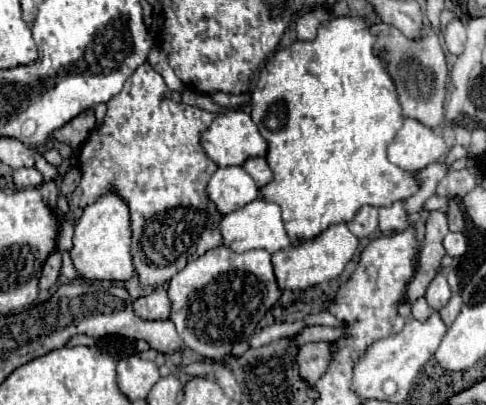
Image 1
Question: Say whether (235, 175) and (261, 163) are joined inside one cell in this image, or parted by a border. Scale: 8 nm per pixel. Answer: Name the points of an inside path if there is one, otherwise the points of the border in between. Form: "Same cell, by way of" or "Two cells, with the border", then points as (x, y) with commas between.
Two cells, with the border (243, 165), (243, 168), (245, 168), (245, 170), (251, 175), (251, 178), (253, 178), (253, 180), (256, 182), (256, 185), (260, 189)

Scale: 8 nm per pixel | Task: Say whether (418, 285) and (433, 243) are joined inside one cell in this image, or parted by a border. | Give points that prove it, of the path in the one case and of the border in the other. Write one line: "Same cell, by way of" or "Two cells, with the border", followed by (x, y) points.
Same cell, by way of (427, 264)

